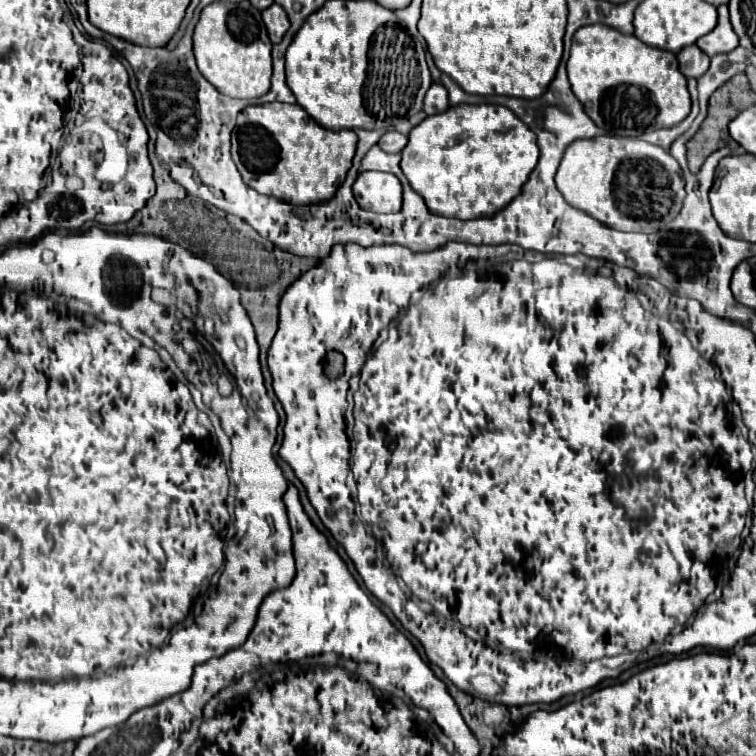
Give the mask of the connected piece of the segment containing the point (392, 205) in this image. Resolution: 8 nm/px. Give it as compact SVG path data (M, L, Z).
M359 173L353 195L361 209L375 213L397 213L401 209L401 183L393 173Z

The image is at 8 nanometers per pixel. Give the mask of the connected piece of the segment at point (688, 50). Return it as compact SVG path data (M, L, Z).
M697 45L683 47L677 53L677 59L679 59L679 69L685 77L699 79L709 69L709 57Z

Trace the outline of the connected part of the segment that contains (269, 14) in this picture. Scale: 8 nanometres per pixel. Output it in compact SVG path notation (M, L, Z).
M273 3L271 7L267 7L263 11L263 23L269 31L269 37L271 37L271 43L279 43L285 35L285 31L289 29L289 19L287 19L287 13L281 5Z

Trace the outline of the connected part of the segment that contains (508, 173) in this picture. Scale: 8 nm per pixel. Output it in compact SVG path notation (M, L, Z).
M453 105L441 115L425 117L409 133L409 143L403 149L401 169L409 185L425 199L429 211L443 217L477 219L491 217L501 211L513 197L519 195L529 173L539 159L535 133L501 105Z

